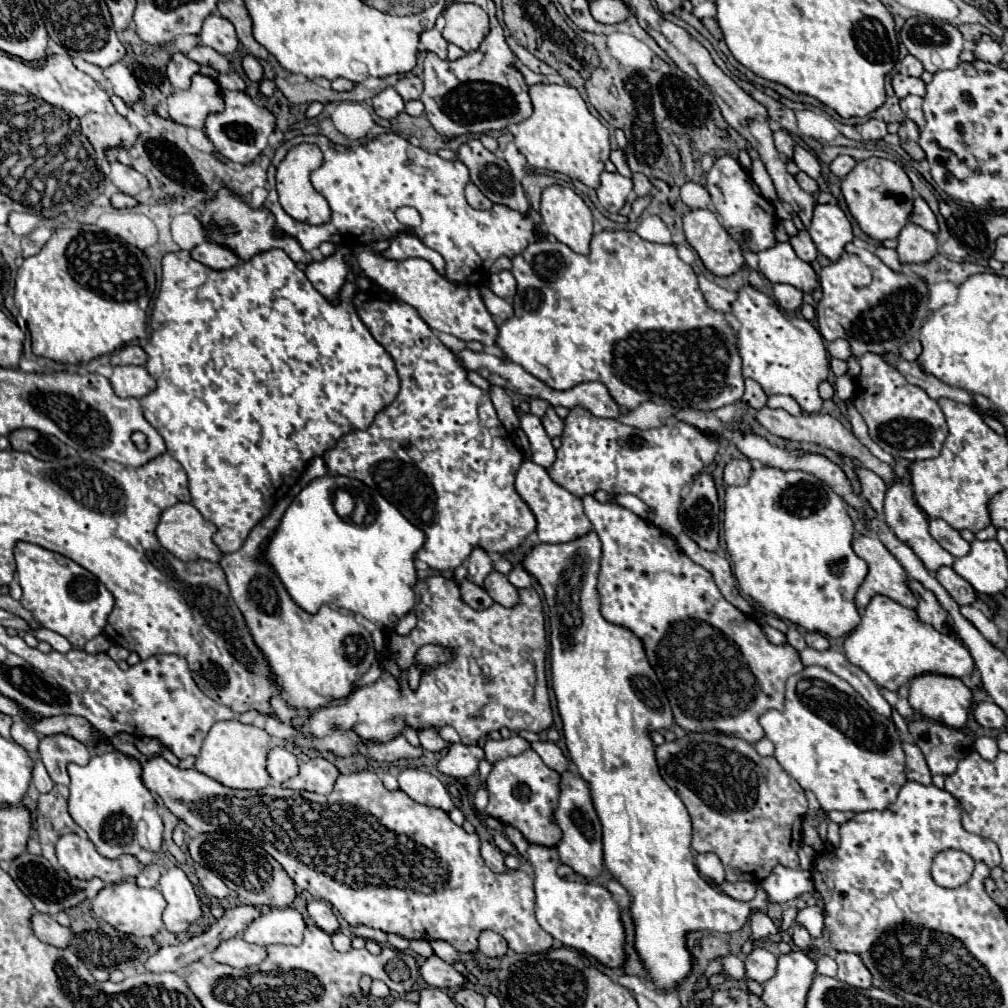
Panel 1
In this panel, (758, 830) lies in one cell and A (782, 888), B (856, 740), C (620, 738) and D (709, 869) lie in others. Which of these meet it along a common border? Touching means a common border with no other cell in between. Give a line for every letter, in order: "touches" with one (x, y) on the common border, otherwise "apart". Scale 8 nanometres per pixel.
A: touches (774, 867)
B: touches (789, 773)
C: touches (677, 795)
D: touches (717, 857)

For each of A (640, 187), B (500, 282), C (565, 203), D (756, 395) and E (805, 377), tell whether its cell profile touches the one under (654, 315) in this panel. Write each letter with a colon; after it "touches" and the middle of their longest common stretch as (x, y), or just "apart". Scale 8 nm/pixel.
A: apart
B: touches (516, 284)
C: touches (575, 251)
D: touches (743, 390)
E: touches (739, 355)

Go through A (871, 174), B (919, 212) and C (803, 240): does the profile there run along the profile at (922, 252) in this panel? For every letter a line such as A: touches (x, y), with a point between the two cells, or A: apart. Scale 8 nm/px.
A: touches (901, 229)
B: touches (922, 227)
C: apart

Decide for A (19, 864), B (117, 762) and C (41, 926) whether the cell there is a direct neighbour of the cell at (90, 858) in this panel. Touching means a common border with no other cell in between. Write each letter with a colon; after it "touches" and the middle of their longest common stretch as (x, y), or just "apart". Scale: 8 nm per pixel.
A: touches (84, 879)
B: touches (103, 855)
C: apart

